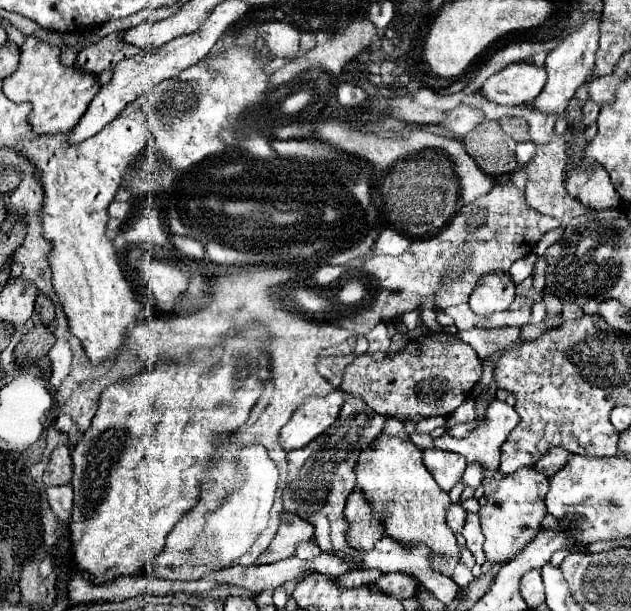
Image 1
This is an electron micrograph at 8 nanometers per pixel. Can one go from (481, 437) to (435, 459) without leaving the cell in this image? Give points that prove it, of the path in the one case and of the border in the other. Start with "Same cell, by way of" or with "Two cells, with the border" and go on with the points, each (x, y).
Two cells, with the border (435, 448), (438, 448), (439, 450), (457, 452), (459, 455), (463, 456), (463, 459), (466, 459), (467, 464)

